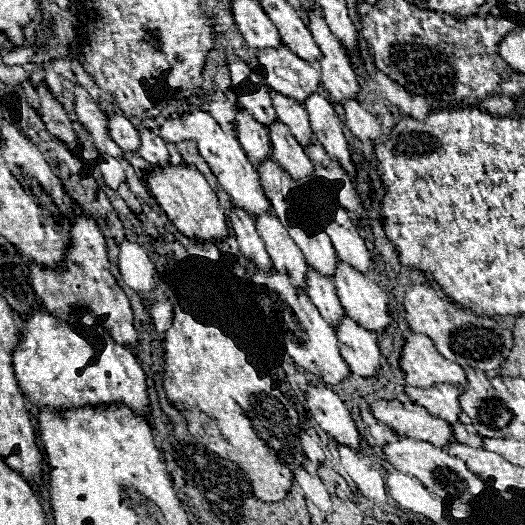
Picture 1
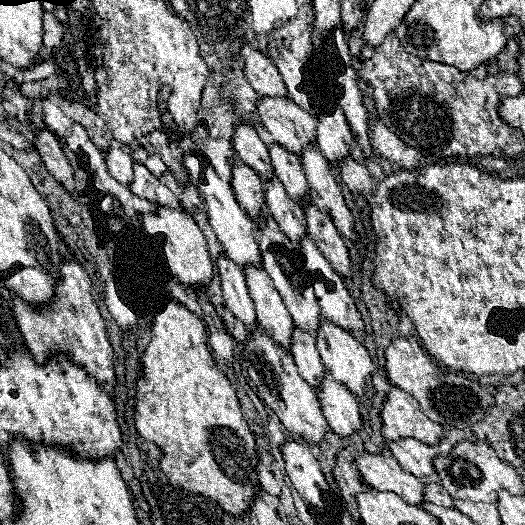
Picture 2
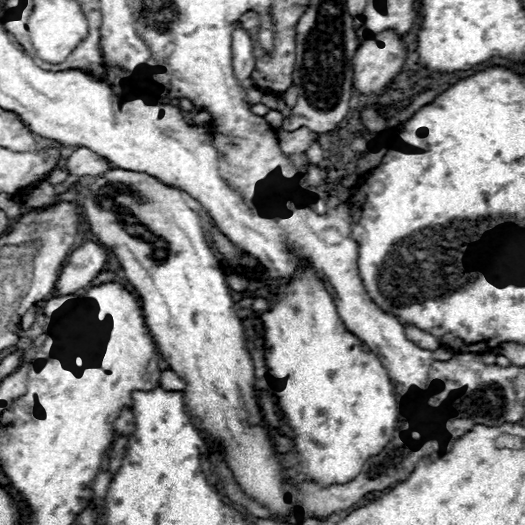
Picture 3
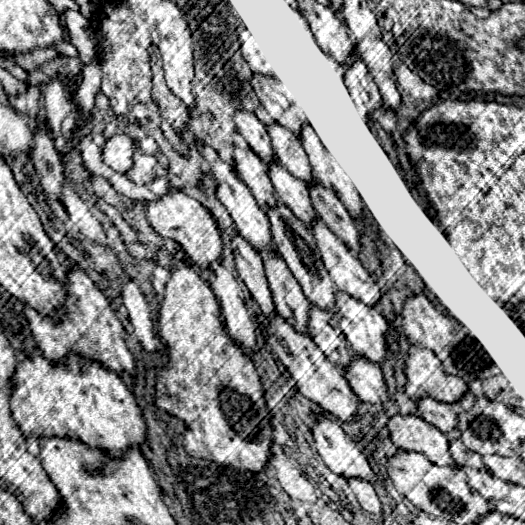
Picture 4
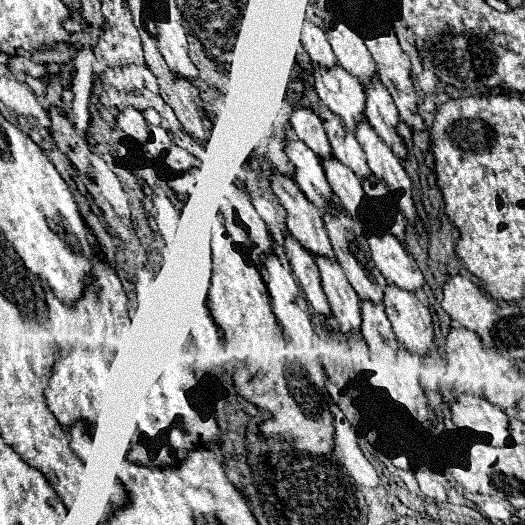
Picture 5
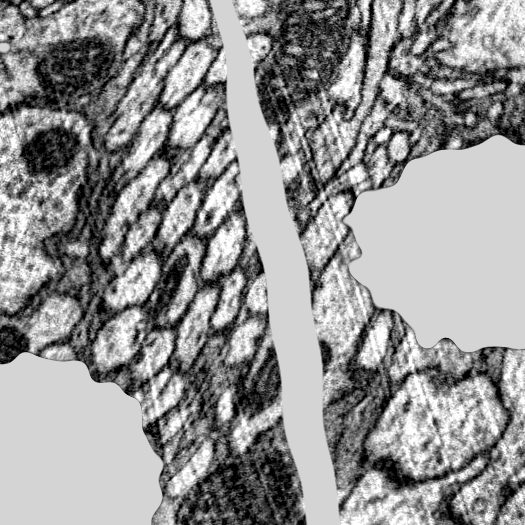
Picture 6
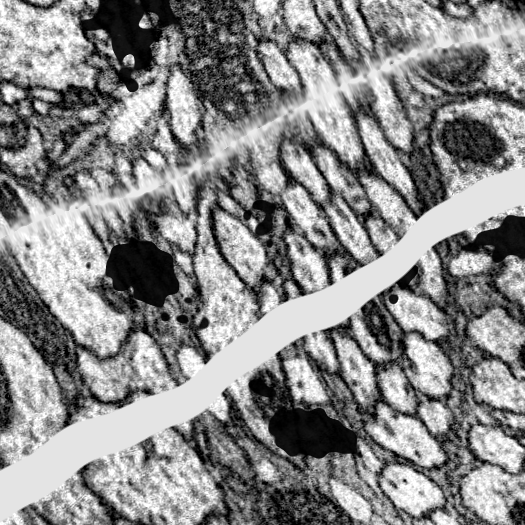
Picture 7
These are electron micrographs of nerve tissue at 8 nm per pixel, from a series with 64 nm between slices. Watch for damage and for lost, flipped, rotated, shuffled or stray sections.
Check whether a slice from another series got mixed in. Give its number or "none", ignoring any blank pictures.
3

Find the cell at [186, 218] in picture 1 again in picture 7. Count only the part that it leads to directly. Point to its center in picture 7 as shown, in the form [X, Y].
[247, 256]

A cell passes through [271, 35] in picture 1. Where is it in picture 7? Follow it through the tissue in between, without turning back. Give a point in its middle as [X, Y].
[276, 63]

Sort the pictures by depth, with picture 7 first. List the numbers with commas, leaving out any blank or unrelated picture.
7, 6, 5, 4, 2, 1

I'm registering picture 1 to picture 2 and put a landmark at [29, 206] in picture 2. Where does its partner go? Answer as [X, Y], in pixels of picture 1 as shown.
[43, 184]

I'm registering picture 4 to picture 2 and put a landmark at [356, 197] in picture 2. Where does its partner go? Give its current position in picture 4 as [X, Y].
[384, 136]

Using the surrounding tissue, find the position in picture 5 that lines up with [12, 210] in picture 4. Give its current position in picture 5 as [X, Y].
[33, 167]

